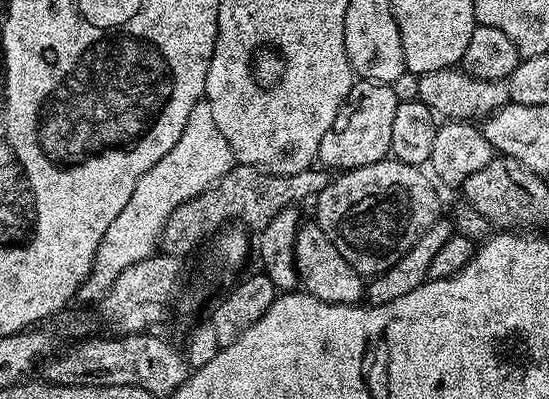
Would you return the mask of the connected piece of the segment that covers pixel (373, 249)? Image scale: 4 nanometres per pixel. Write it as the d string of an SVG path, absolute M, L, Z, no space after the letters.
M388 157L373 165L336 174L328 182L326 189L314 200L314 218L319 228L337 249L337 253L341 253L341 257L345 257L345 261L349 261L349 265L353 265L353 269L357 269L359 275L370 277L380 275L382 271L389 269L415 244L417 237L421 237L421 233L425 233L425 229L429 229L429 225L433 225L435 220L440 218L436 184L426 174L423 176L423 173L420 168Z

